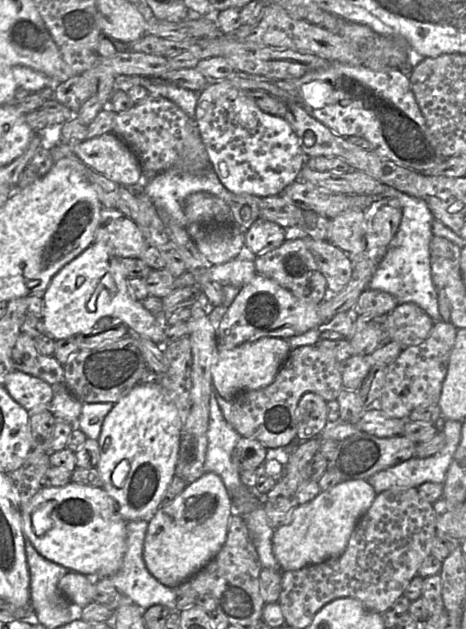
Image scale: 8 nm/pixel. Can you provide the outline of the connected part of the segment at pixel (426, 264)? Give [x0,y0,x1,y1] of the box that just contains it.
[368,188,443,323]

